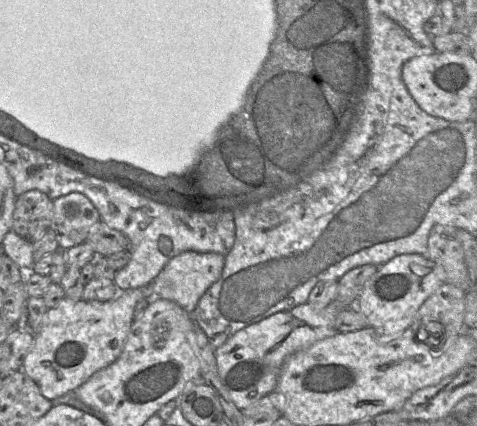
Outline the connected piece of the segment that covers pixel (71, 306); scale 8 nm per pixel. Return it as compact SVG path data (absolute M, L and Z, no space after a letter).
M150 287L122 291L106 302L83 299L74 301L65 296L56 307L48 309L44 314L21 370L38 385L41 394L50 401L74 393L94 373L109 366L120 356L133 322L136 304L143 299L151 303L153 297Z

